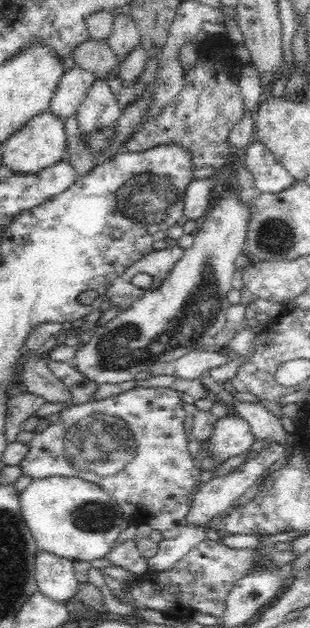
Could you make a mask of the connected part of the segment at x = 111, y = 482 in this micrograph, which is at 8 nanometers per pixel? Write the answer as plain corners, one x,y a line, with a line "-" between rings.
139,384
139,386
127,390
127,392
122,392
121,394
109,398
99,400
93,399
83,404
75,404
65,407
59,411
57,421
50,424
42,432
35,432
34,438
28,443
29,452
27,453
27,458
19,464
21,469
23,469
23,475
27,475
31,477
31,479
43,479
58,475
63,477
78,477
89,482
95,482
95,484
101,486
101,488
107,492
107,495
111,497
111,500
117,502
117,505
123,510
126,518
129,518
137,526
143,529
158,530
163,535
163,540
159,542
159,550
157,550
157,554
148,558
148,568
146,572
156,573
161,572
162,570
169,570
170,568
173,568
189,551
195,549
195,546
198,546
199,542
206,540
204,528
190,528
190,526
186,526
185,516
192,504
192,500
189,500
188,494
192,491
194,486
199,484
201,476
197,468
197,462
191,458
189,450
187,449
187,436
183,429
183,419
188,412
183,408
182,404
181,392
175,392
174,389
153,387
149,384

